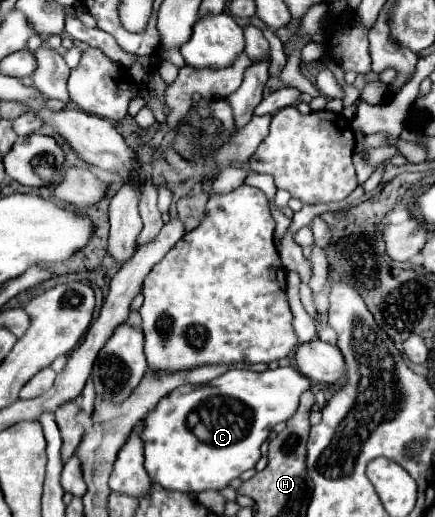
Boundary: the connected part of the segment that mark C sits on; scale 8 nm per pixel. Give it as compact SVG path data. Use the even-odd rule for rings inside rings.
M277 367L275 371L267 369L263 373L253 373L253 371L245 371L245 369L229 369L227 373L211 379L211 383L203 383L203 385L181 385L177 387L175 391L171 391L167 397L163 397L157 407L145 417L145 425L143 425L143 433L141 433L141 439L143 439L143 455L145 455L145 471L149 473L151 481L153 483L159 483L163 489L169 489L169 491L181 491L181 493L201 493L201 491L207 491L207 489L223 489L229 485L231 479L239 477L243 471L247 469L253 469L255 463L259 461L261 453L259 453L259 447L261 443L269 437L271 429L275 427L275 423L281 423L281 421L287 421L299 407L299 397L305 389L311 387L311 379L307 379L305 375L301 375L295 367Z

